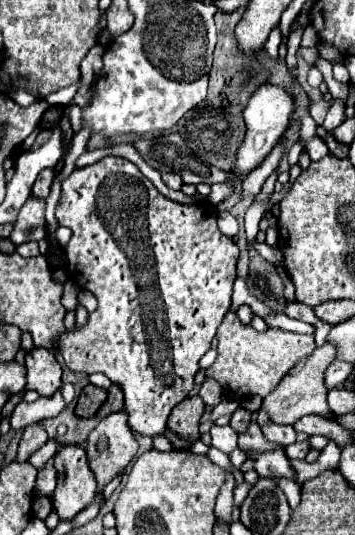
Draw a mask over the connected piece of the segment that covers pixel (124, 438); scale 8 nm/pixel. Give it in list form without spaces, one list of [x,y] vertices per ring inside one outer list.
[[[124,410],[120,412],[112,412],[108,414],[104,420],[100,420],[100,424],[90,432],[88,436],[88,462],[92,464],[92,472],[96,472],[96,480],[100,480],[100,488],[104,488],[118,472],[124,472],[126,464],[134,458],[138,450],[134,432],[128,426],[128,414]]]

